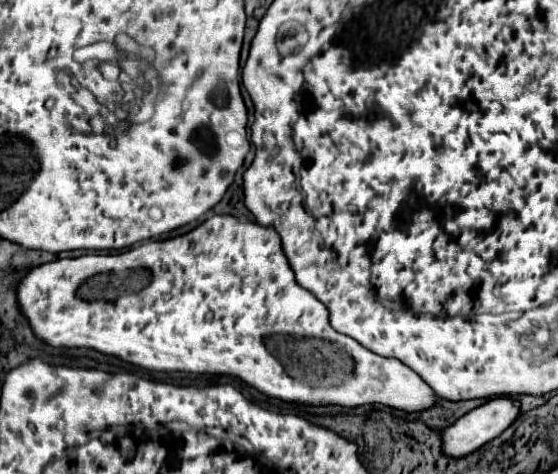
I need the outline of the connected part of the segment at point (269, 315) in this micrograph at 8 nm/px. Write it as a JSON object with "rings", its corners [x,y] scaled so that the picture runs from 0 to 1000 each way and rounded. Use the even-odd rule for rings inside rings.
{"rings":[[[382,454],[346,487],[332,496],[317,496],[296,508],[263,508],[249,521],[228,525],[220,534],[203,538],[154,536],[138,546],[106,546],[81,559],[70,559],[56,568],[41,593],[30,605],[30,627],[38,639],[38,652],[45,669],[52,673],[59,698],[66,711],[73,711],[81,724],[99,732],[163,732],[192,749],[210,749],[220,762],[231,762],[246,774],[271,778],[271,783],[332,783],[332,787],[396,787],[400,791],[400,762],[403,762],[403,791],[418,791],[435,800],[439,808],[453,812],[468,829],[482,838],[496,838],[507,846],[529,846],[529,850],[550,850],[550,854],[615,854],[615,859],[640,859],[658,850],[683,850],[722,867],[754,867],[780,850],[780,829],[769,821],[769,812],[737,778],[729,778],[719,762],[701,753],[683,753],[661,736],[654,736],[643,719],[629,715],[625,707],[604,703],[590,686],[590,660],[582,643],[550,610],[543,610],[518,563],[518,551],[504,525],[504,504],[486,479],[468,479],[461,470],[432,470],[428,462],[414,454]],[[518,715],[565,715],[565,732],[518,732]]]}

